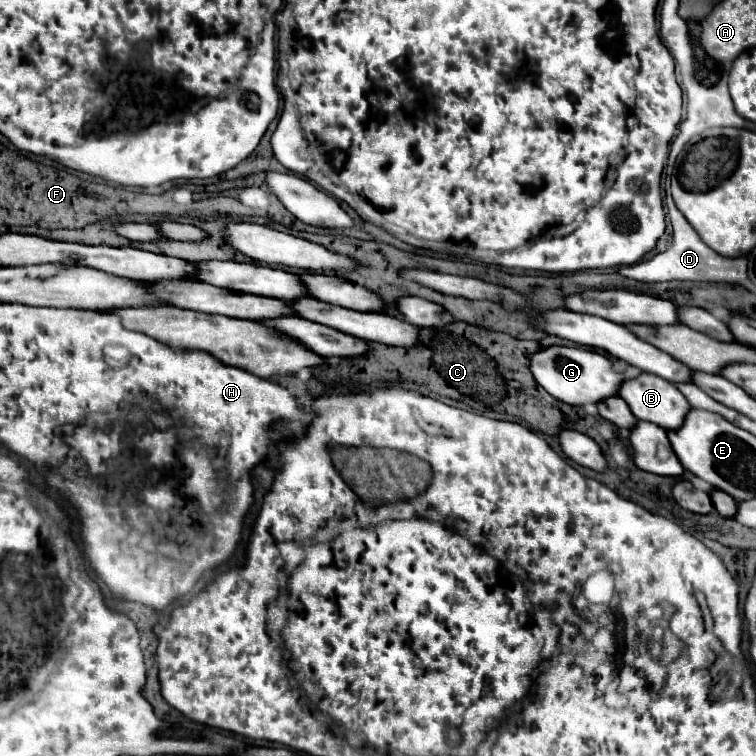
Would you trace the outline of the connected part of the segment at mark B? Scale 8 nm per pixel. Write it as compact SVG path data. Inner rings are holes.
M646 372L638 374L636 378L626 378L618 388L618 396L628 404L634 418L652 422L666 430L674 430L676 426L680 426L682 418L686 416L686 410L690 408L686 398L676 390L676 386L672 382L666 382L664 378L658 378L658 376L646 374Z

